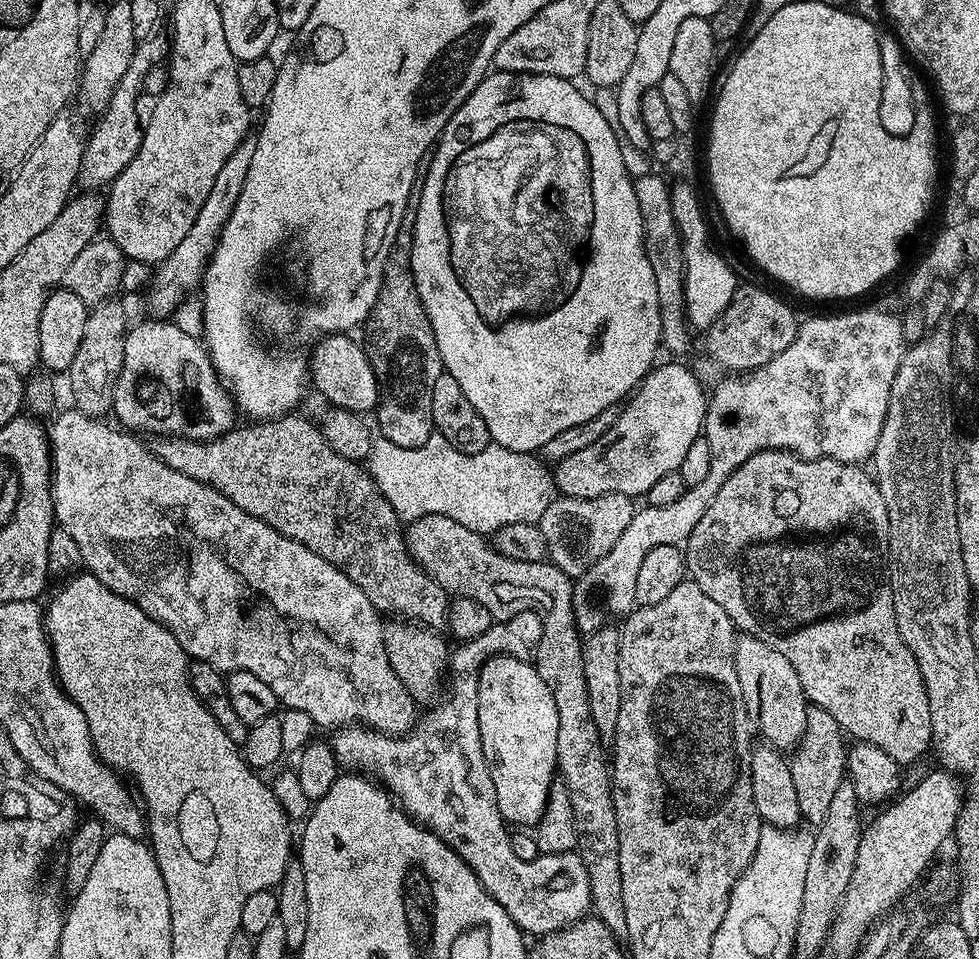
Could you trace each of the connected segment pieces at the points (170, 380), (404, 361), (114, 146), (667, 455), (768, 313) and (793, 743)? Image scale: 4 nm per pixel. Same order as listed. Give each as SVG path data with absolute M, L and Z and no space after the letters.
M167 319L152 320L133 323L124 333L122 370L112 403L119 423L137 433L186 436L189 440L215 440L233 431L234 401L217 376L207 347Z
M406 222L396 235L396 244L388 256L384 267L384 285L376 299L376 305L367 318L368 344L366 351L368 360L380 384L380 402L374 409L374 417L380 423L379 435L385 440L394 442L394 446L417 448L434 435L432 427L432 411L430 398L434 398L434 382L438 382L440 373L444 371L444 363L438 354L438 342L434 338L434 330L430 326L430 318L422 306L422 298L418 298L418 290L412 273L412 226Z
M160 34L151 38L141 40L137 43L136 52L130 58L130 66L126 66L126 74L118 82L110 102L99 113L96 125L92 133L87 133L84 141L84 153L80 163L79 187L84 190L100 190L111 185L113 180L126 170L126 166L138 154L144 137L144 124L142 123L142 112L140 116L140 95L143 92L159 94L163 92L164 85L168 82L168 61L170 59L170 44Z
M657 363L640 381L640 387L635 395L623 405L612 429L602 438L598 438L598 442L586 446L586 450L578 450L555 465L557 493L560 496L574 498L598 498L611 492L626 494L633 498L643 497L660 478L679 469L682 458L686 458L686 450L690 450L690 445L701 439L704 414L707 410L706 390L704 392L699 380L686 365Z
M741 283L734 298L730 298L730 306L726 306L726 310L722 310L722 314L706 330L708 356L714 363L729 368L729 373L753 372L770 362L770 358L782 354L782 350L794 342L797 327L798 319L786 301L779 300L764 288Z
M742 634L737 637L735 646L735 670L744 705L748 707L749 717L754 718L759 735L761 732L763 739L777 750L795 749L806 730L810 701L804 695L794 666L768 643Z

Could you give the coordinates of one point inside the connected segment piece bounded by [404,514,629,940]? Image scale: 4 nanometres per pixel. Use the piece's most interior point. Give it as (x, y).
(464, 562)

